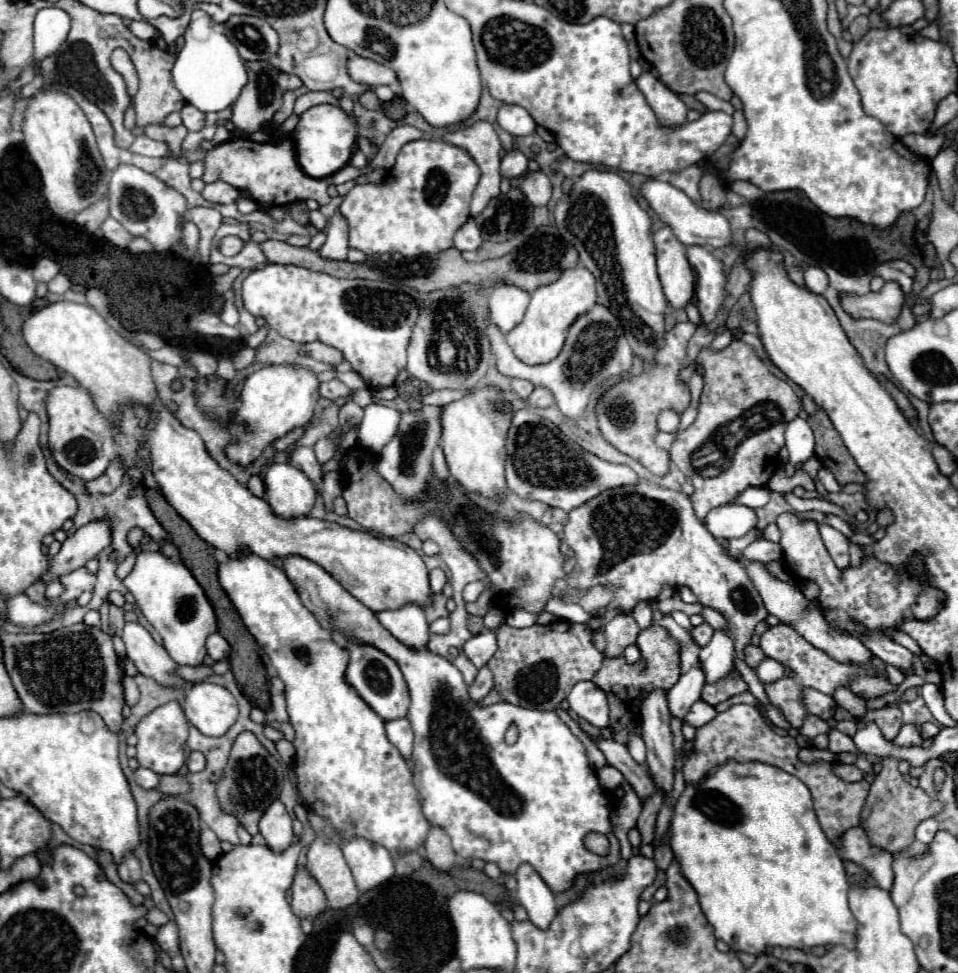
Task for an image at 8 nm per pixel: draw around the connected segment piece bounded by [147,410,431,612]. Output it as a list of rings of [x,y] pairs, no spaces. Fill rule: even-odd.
[[[161,410],[159,422],[149,432],[149,448],[151,448],[151,468],[153,476],[167,498],[167,502],[193,526],[193,530],[213,548],[225,552],[229,558],[241,558],[245,554],[255,554],[267,562],[273,562],[275,558],[285,558],[285,554],[301,554],[303,558],[309,558],[311,562],[317,562],[323,570],[327,570],[345,590],[349,590],[359,602],[363,602],[373,612],[381,610],[393,610],[403,604],[419,604],[425,606],[429,600],[429,576],[427,568],[421,560],[421,556],[393,540],[393,538],[375,538],[365,530],[351,530],[333,522],[323,522],[317,518],[297,518],[297,520],[281,520],[271,512],[271,506],[253,496],[245,486],[241,486],[229,472],[217,466],[217,462],[207,454],[205,444],[201,436],[185,426],[181,426],[171,412]]]

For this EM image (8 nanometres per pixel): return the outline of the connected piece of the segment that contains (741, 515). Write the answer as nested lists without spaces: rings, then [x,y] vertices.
[[[725,504],[713,508],[705,518],[705,528],[719,540],[741,538],[751,528],[755,528],[755,524],[757,524],[755,512],[747,506],[737,506],[737,504]]]

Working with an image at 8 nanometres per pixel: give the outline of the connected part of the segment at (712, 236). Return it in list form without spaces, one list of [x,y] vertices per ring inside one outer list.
[[[647,180],[641,188],[645,200],[649,206],[659,214],[663,224],[671,226],[675,236],[685,244],[685,246],[711,246],[711,248],[727,248],[731,246],[731,230],[727,218],[717,212],[717,210],[705,210],[697,202],[693,202],[687,194],[681,194],[675,186],[669,182],[659,182],[659,180]]]

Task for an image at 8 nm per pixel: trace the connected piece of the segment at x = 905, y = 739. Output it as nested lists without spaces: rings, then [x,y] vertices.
[[[905,724],[893,742],[897,746],[911,746],[911,744],[921,744],[923,738],[919,736],[919,730],[915,724]]]

